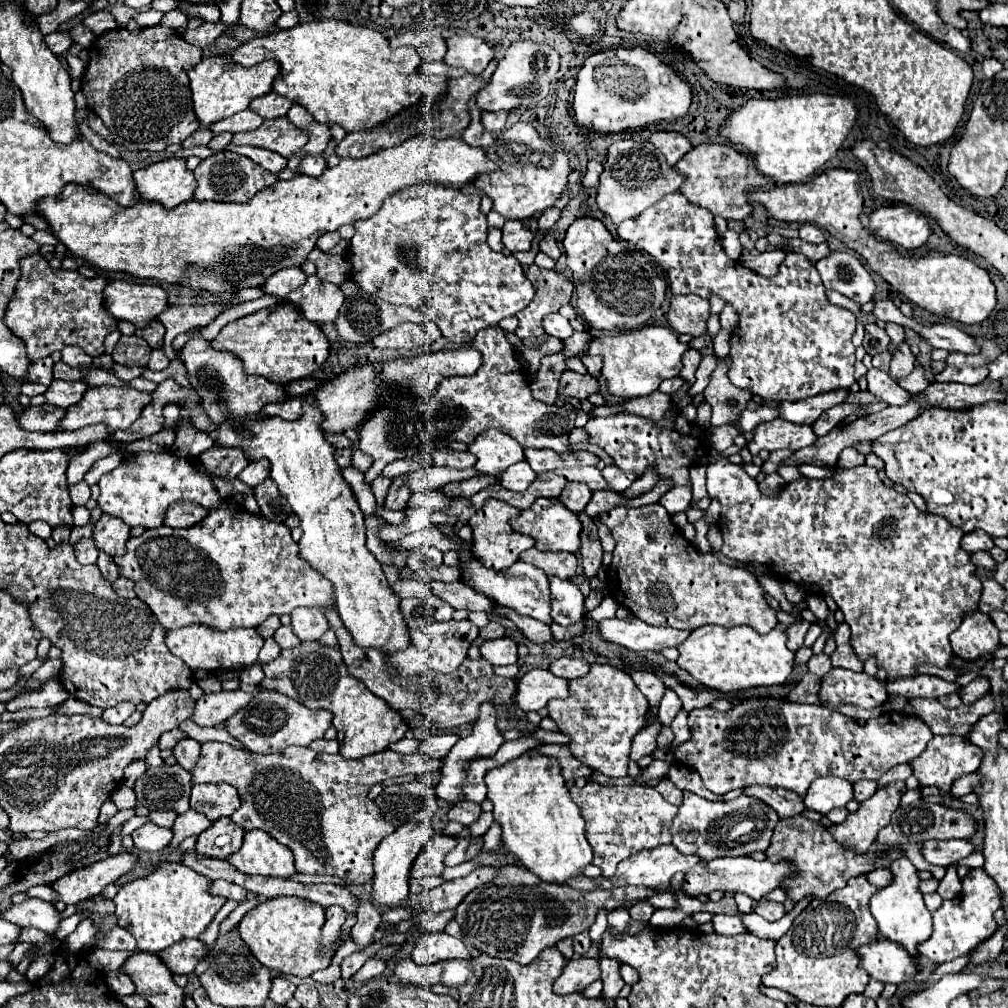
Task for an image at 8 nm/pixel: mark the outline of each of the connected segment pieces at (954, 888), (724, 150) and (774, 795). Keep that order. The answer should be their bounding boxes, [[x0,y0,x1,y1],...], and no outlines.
[[938,867,962,899],[674,145,768,221],[744,785,806,819]]

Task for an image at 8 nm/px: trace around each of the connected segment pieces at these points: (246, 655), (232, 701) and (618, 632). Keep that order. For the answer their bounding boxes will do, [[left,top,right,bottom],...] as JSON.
[[166,625,264,671],[190,689,252,727],[596,615,690,653]]

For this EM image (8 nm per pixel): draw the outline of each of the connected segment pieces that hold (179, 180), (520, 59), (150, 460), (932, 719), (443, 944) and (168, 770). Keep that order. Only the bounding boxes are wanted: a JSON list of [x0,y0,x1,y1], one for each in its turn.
[[134,157,196,209],[476,41,560,113],[98,451,222,527],[910,693,996,735],[412,931,470,965],[134,765,190,813]]

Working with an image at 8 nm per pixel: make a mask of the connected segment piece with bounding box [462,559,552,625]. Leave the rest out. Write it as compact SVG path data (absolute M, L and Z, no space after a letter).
M472 559L472 563L462 569L462 581L466 581L478 593L490 597L494 603L510 607L520 615L530 615L530 617L534 617L534 619L538 619L538 621L542 621L546 625L552 623L550 605L548 605L548 577L544 575L542 569L538 569L534 565L516 561L508 569L494 571L494 569L486 569L482 563Z

